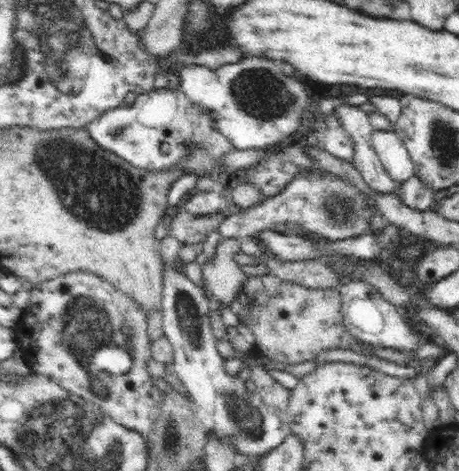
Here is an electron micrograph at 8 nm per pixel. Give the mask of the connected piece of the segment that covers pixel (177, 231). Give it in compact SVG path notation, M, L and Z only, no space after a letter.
M236 204L224 207L218 213L210 214L210 216L198 216L186 210L178 210L170 222L168 236L186 245L202 244L210 231L218 229L224 219L241 210L241 207Z

